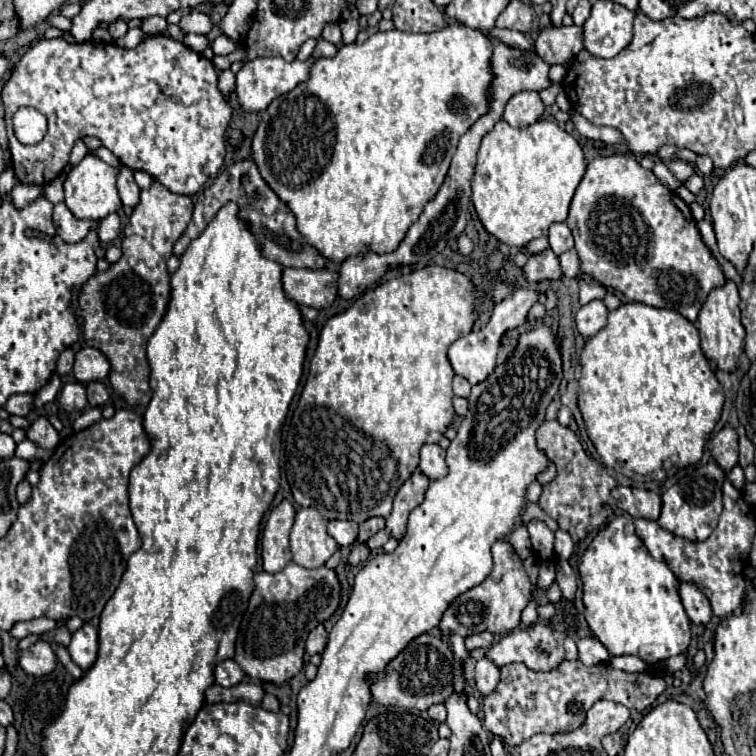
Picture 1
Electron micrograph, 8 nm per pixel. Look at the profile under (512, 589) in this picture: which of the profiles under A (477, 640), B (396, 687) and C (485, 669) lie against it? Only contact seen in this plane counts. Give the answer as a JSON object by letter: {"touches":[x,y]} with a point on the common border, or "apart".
{"A":{"touches":[480,632]},"B":{"touches":[441,634]},"C":"apart"}

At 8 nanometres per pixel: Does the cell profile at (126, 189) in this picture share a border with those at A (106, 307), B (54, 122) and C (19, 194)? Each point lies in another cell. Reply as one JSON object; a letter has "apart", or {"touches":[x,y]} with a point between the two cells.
{"A":{"touches":[139,198]},"B":{"touches":[127,167]},"C":"apart"}

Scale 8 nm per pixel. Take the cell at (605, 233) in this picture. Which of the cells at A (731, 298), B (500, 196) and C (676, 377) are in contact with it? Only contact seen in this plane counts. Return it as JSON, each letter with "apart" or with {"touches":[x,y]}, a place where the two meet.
{"A":{"touches":[706,298]},"B":{"touches":[575,189]},"C":{"touches":[663,307]}}

